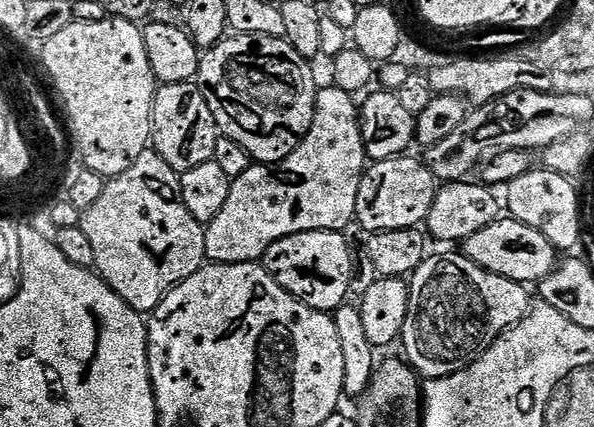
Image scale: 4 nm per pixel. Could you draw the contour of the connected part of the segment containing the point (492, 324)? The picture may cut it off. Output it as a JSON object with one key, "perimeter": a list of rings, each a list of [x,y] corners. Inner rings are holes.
{"perimeter":[[[449,253],[446,257],[426,256],[408,282],[409,307],[399,345],[405,348],[404,360],[412,365],[414,373],[431,381],[455,375],[478,361],[507,330],[519,324],[531,308],[529,293],[525,290],[528,288],[522,282],[495,275],[479,267],[470,257],[457,253]]]}

